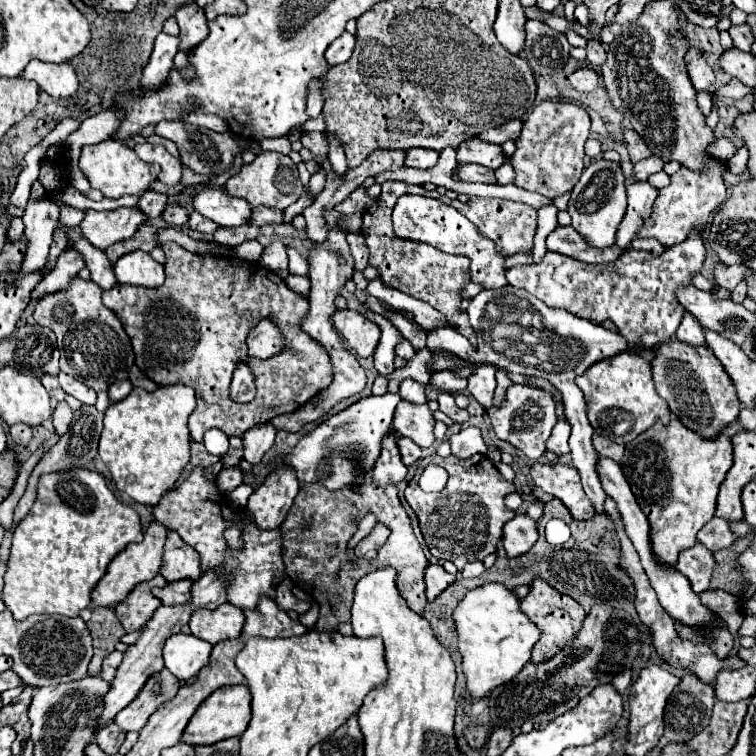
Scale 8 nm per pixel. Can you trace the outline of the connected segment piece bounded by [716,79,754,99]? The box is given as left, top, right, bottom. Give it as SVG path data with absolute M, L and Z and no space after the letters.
M732 79L728 85L724 85L724 87L720 87L720 89L716 91L716 97L732 97L732 99L740 99L740 97L752 93L752 91L754 91L754 89L746 89L738 79Z

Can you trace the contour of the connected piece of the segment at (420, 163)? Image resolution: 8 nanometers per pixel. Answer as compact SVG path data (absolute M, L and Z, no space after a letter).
M410 149L406 151L406 167L416 167L416 169L430 169L436 165L440 153L438 151L426 151L426 149Z

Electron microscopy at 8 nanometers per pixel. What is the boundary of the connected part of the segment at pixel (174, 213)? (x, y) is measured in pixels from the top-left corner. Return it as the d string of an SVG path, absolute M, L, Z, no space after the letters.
M170 203L170 205L164 209L162 217L164 217L164 221L170 223L170 225L186 225L188 211L186 211L182 205L178 205L178 203Z

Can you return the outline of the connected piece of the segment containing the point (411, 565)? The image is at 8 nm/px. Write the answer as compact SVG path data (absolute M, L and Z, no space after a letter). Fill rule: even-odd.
M364 483L358 487L348 487L342 491L328 491L322 485L304 485L296 499L294 505L288 511L288 517L284 519L282 527L282 555L284 555L284 563L286 563L286 571L288 575L294 579L294 583L304 589L306 593L310 593L318 605L320 605L320 615L318 621L314 625L316 631L324 631L324 633L334 633L338 631L340 623L350 623L350 607L352 607L352 597L354 597L354 587L358 583L358 579L364 573L370 573L378 567L394 567L396 573L396 587L400 591L400 595L406 599L408 607L416 613L422 613L426 607L426 587L424 587L424 569L428 567L428 559L424 555L422 545L418 543L414 529L412 529L412 521L408 517L408 513L404 511L400 499L398 499L398 489L394 485L374 485L374 483ZM368 513L374 513L378 523L386 525L390 529L390 537L386 539L386 543L378 549L378 555L374 559L356 559L352 561L348 557L348 541L354 537L354 533L358 531L358 523L362 517L366 517Z

